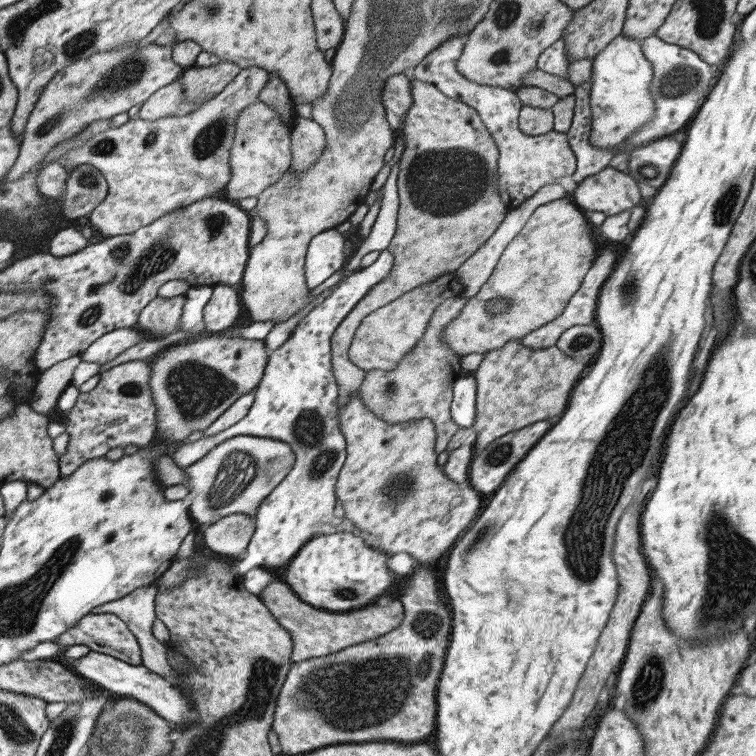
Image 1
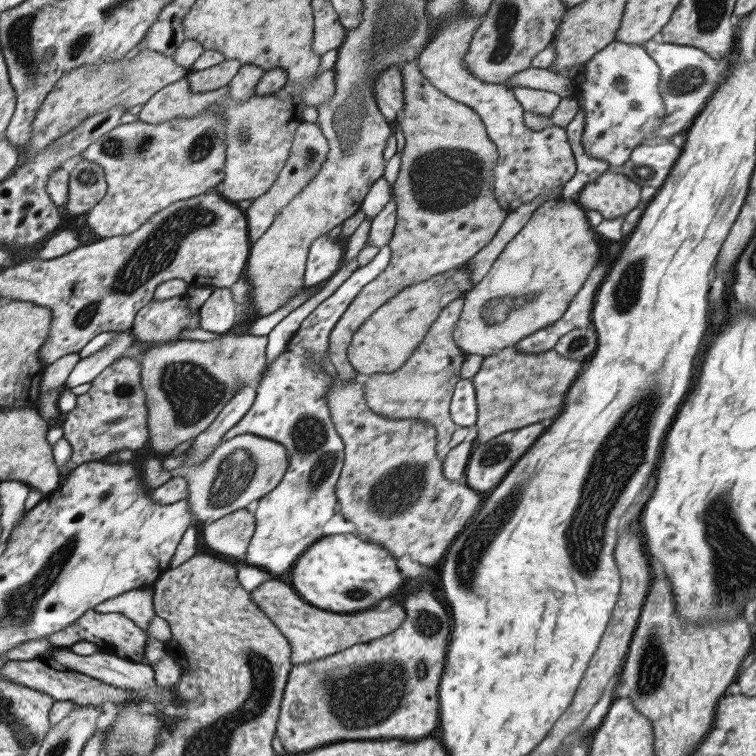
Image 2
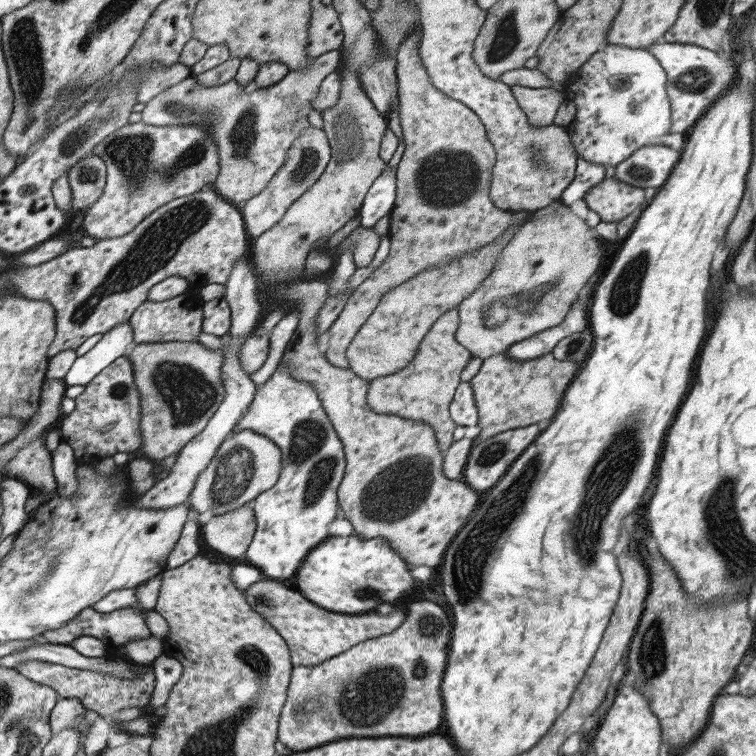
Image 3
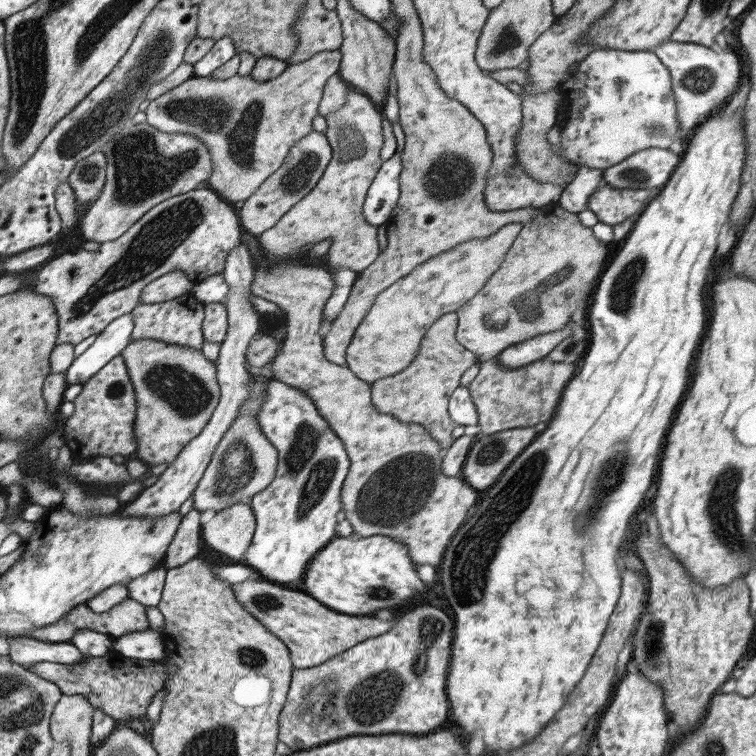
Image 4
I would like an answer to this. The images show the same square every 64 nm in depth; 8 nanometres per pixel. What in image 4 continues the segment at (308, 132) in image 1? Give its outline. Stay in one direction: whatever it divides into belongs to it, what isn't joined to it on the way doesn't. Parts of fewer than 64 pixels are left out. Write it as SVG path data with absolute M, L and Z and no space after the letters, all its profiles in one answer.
M311 130L307 136L303 136L295 144L295 148L291 148L291 152L285 156L281 168L277 168L267 180L263 180L263 184L259 184L259 188L243 202L243 206L235 210L247 234L261 236L263 232L273 228L285 212L289 212L295 204L299 204L301 198L305 198L315 188L331 158L333 158L333 150L325 134Z

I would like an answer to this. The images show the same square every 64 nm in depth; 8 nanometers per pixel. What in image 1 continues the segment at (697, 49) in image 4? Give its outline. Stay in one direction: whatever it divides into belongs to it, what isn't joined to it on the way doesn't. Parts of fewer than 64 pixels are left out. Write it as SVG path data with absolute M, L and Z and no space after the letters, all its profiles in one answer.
M657 36L641 40L641 52L651 62L651 68L653 68L651 96L657 104L657 110L655 110L655 116L645 126L641 126L625 144L617 146L617 152L623 146L639 148L643 144L649 144L651 140L675 134L679 128L687 126L687 122L691 122L697 116L699 108L705 104L707 94L713 90L713 86L719 80L719 68L713 68L711 64L701 60L697 52L689 48L681 48L677 44L667 44Z

